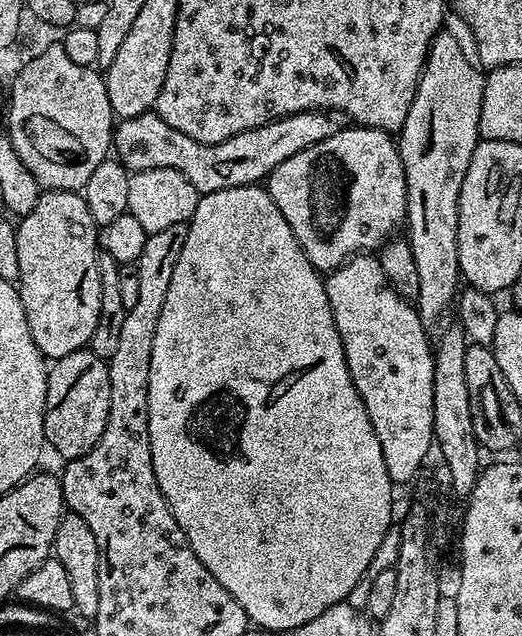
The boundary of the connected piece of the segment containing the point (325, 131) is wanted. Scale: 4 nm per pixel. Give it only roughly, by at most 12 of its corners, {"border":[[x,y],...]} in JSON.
{"border":[[151,110],[118,120],[131,174],[180,170],[198,193],[261,185],[332,138],[342,112],[297,112],[201,144]]}

